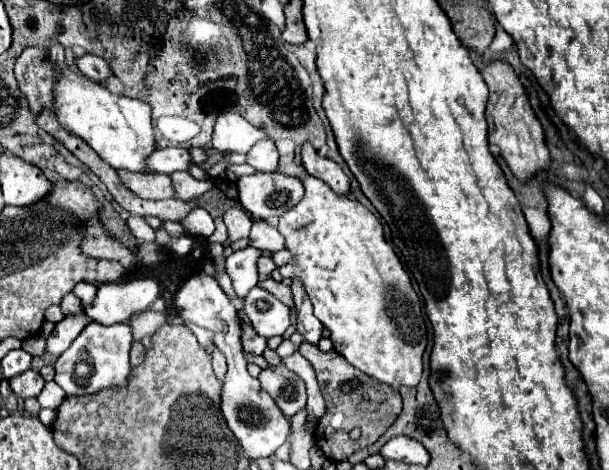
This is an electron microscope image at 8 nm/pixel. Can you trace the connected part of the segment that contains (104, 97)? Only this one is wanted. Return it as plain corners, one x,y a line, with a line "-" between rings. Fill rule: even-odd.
50,41
50,59
60,71
60,79
56,83
56,107
54,113
62,127
70,133
82,137
102,161
106,161
114,169
128,169
134,173
146,173
146,157
156,149
154,129
150,123
152,107
142,99
122,97
110,93
106,87
86,79
80,73
70,71
64,61
64,47
58,41

